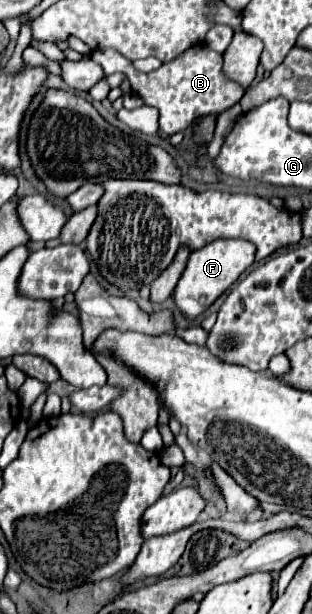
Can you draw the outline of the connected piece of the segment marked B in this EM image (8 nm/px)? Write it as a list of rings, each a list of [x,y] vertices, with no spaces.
[[[204,43],[184,51],[180,59],[164,63],[152,73],[138,73],[132,67],[124,71],[130,79],[132,89],[144,99],[146,105],[152,105],[160,111],[160,131],[164,135],[174,135],[184,131],[196,117],[220,115],[240,101],[244,89],[228,79],[222,79],[222,57],[210,51]]]

